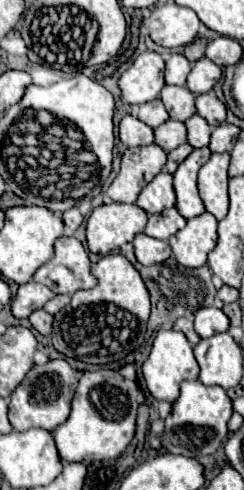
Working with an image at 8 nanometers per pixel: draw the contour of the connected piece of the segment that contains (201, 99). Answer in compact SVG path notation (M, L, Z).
M206 92L206 94L196 96L196 112L202 118L206 118L206 122L212 128L226 122L226 106L216 98L214 92Z

